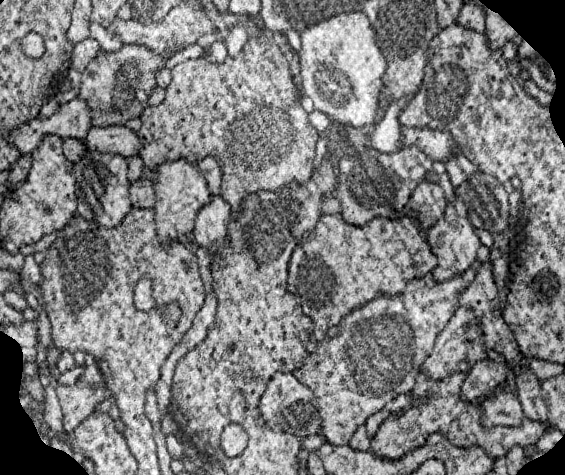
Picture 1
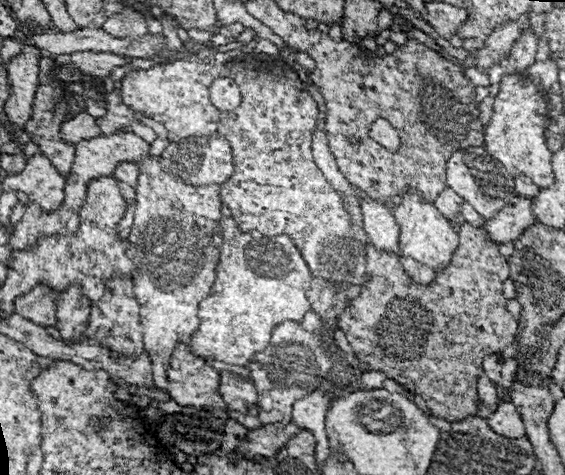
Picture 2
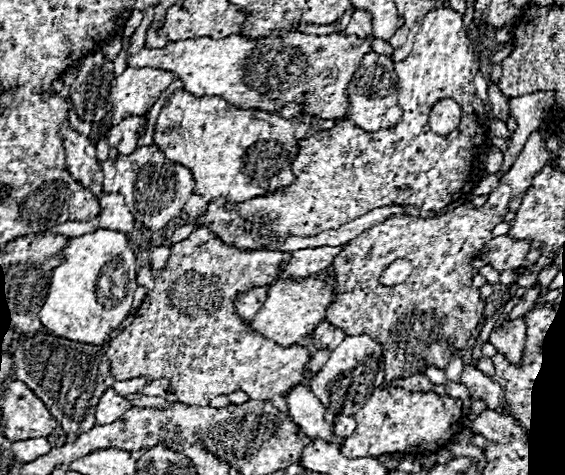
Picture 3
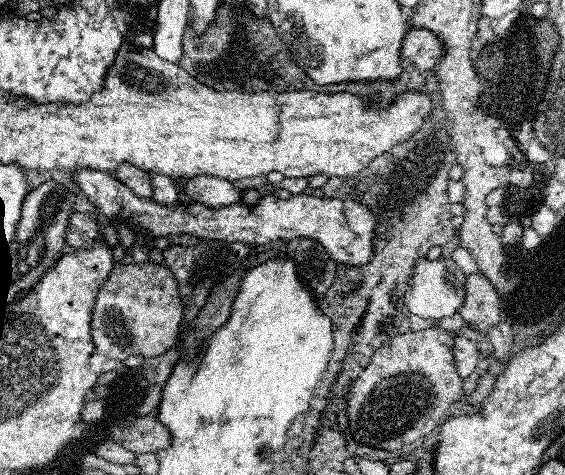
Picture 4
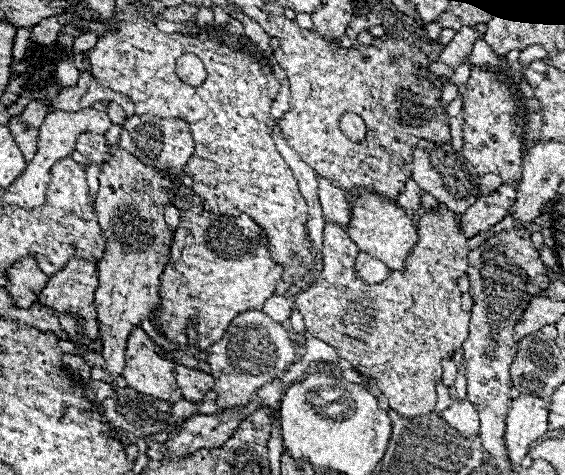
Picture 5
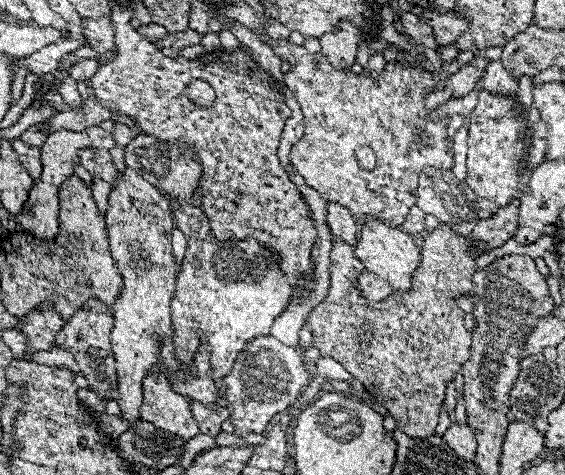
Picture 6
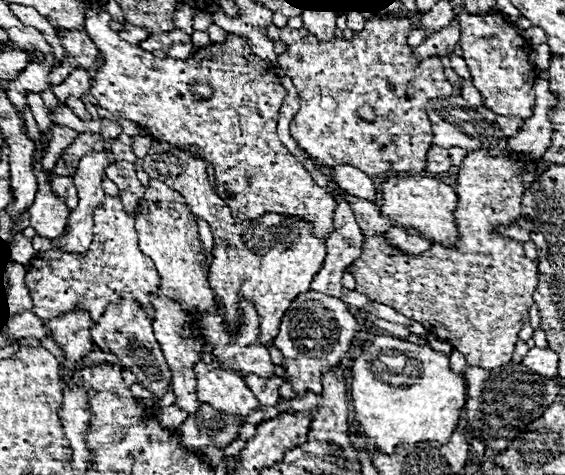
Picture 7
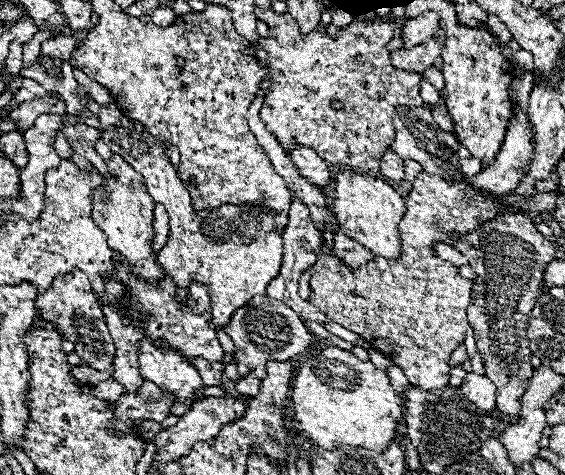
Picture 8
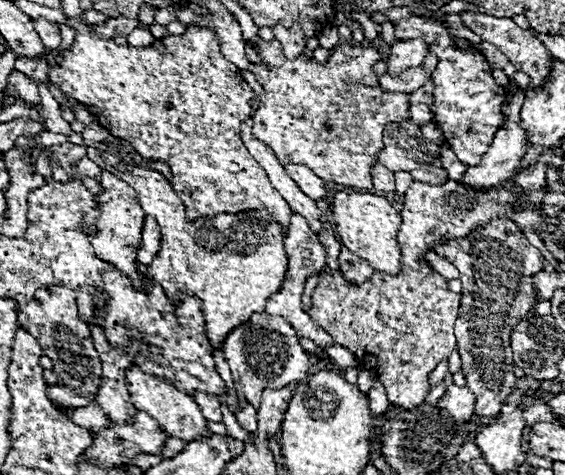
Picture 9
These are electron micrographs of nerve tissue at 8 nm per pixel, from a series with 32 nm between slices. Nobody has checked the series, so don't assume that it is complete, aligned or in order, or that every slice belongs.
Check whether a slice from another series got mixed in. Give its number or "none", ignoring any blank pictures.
4

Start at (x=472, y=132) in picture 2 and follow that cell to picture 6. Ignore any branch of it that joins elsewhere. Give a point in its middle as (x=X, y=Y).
(x=388, y=111)

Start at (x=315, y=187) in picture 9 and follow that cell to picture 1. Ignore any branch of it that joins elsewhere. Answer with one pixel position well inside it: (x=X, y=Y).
(x=210, y=222)

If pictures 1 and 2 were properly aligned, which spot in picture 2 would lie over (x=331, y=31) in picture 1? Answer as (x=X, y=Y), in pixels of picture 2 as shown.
(x=419, y=456)

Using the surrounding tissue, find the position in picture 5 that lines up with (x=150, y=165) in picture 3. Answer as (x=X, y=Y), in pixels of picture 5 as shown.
(x=226, y=355)

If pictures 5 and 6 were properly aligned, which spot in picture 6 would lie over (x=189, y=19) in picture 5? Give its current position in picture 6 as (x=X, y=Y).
(x=195, y=44)

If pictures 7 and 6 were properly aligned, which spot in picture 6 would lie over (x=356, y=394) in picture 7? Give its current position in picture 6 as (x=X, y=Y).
(x=296, y=438)

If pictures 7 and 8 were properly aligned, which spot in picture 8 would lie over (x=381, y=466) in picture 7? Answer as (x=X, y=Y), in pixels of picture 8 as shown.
(x=313, y=458)

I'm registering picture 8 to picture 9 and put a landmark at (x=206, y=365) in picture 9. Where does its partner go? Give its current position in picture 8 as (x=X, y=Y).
(x=210, y=338)

